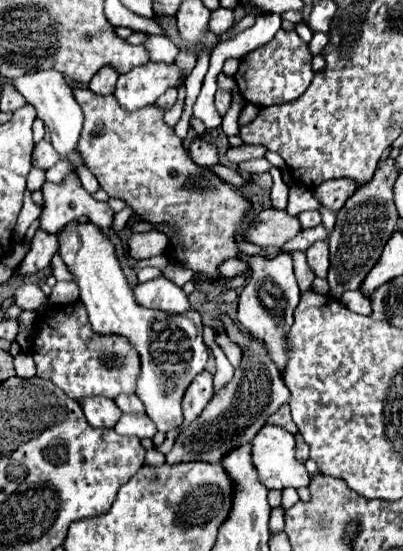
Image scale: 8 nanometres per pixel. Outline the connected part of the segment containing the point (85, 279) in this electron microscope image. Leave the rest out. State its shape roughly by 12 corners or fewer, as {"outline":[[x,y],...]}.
{"outline":[[96,225],[58,235],[92,331],[138,353],[136,395],[160,433],[208,347],[186,315],[140,307]]}

